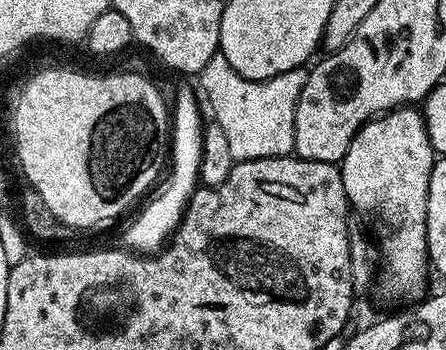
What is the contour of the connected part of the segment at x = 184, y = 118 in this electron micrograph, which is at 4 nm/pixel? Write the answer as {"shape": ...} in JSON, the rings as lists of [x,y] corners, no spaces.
{"shape":[[[183,89],[173,101],[173,164],[171,182],[160,197],[155,197],[135,217],[135,222],[127,229],[126,244],[135,251],[155,251],[160,248],[175,232],[183,210],[192,193],[197,188],[199,176],[199,150],[201,148],[201,120],[199,121],[199,105],[195,102],[195,93],[191,89]]]}

